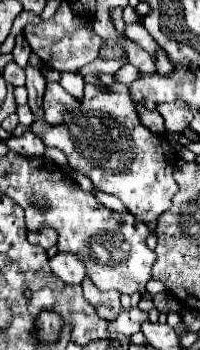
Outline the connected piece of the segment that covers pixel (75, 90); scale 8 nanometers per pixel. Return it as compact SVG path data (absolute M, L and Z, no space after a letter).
M61 73L61 81L59 83L71 97L75 97L77 101L83 99L85 81L83 81L83 77L79 73Z

